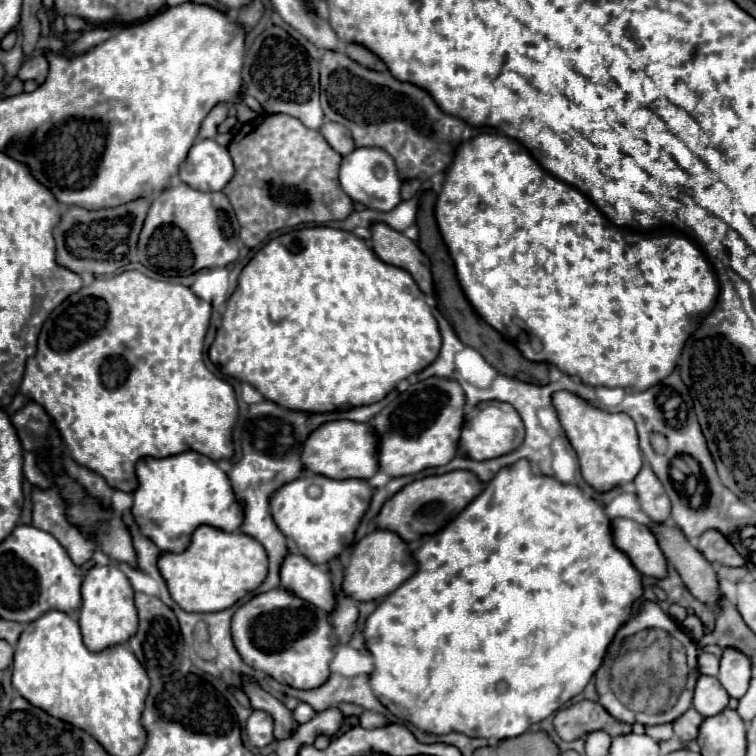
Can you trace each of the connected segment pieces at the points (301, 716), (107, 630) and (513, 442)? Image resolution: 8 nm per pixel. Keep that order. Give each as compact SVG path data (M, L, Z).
M300 703L300 705L294 709L294 717L296 717L298 723L306 723L306 721L310 721L314 715L316 715L316 711L314 711L308 703Z
M114 565L92 567L82 581L82 607L80 607L80 629L84 645L98 653L108 647L126 643L138 631L138 613L134 605L134 589L128 577Z
M486 401L482 405L474 405L468 409L464 417L464 425L462 425L458 451L464 457L484 461L484 459L496 459L496 457L516 451L522 441L524 441L524 425L518 411L510 403Z

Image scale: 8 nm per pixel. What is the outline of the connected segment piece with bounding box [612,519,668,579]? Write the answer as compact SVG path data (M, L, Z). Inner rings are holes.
M614 519L612 529L618 549L630 557L642 575L656 579L664 579L668 575L668 561L646 525L640 525L632 519Z

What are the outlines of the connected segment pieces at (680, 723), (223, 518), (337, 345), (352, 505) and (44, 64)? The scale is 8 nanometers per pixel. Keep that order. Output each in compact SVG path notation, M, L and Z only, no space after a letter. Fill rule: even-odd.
M692 707L692 709L688 709L682 717L678 717L676 721L674 721L674 733L676 733L676 737L680 739L680 741L692 741L692 739L696 739L698 737L698 725L704 721L704 717Z
M184 451L164 459L146 457L138 461L136 475L140 485L134 491L134 519L164 553L182 553L200 525L238 531L244 521L244 503L236 499L228 475L206 455Z
M304 227L296 229L290 233L284 233L272 241L268 241L252 259L250 263L242 269L238 277L238 287L228 299L226 305L226 315L222 323L220 335L214 339L210 345L208 357L214 365L220 365L220 371L224 375L230 375L238 381L244 381L258 389L266 399L274 401L276 405L282 405L284 409L292 411L306 411L306 413L318 413L318 411L328 411L330 407L338 405L352 405L352 407L362 407L376 403L384 399L396 385L398 381L406 379L412 373L420 373L438 357L438 349L442 345L440 333L438 333L438 323L426 305L424 293L416 287L416 281L406 273L404 269L398 269L394 265L386 265L384 261L378 259L374 249L360 237L356 237L350 231L342 231L332 227Z
M306 473L280 487L270 499L270 509L278 529L296 543L298 551L312 563L326 565L354 543L354 533L370 507L372 493L374 489L366 479L336 481L324 475ZM314 487L320 487L320 495L312 495Z
M32 57L32 59L24 61L24 65L18 71L18 77L22 81L36 79L38 83L42 83L44 77L46 77L46 73L48 73L48 61L46 61L46 57Z

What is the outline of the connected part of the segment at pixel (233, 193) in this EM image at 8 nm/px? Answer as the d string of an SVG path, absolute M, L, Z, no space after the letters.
M258 115L256 119L242 125L228 145L230 157L234 161L236 173L232 181L224 187L224 193L234 207L240 221L240 239L248 247L260 245L268 233L282 227L294 227L300 223L328 223L342 221L354 211L354 201L342 191L338 181L338 167L342 155L336 153L320 131L304 127L296 117L290 115Z

